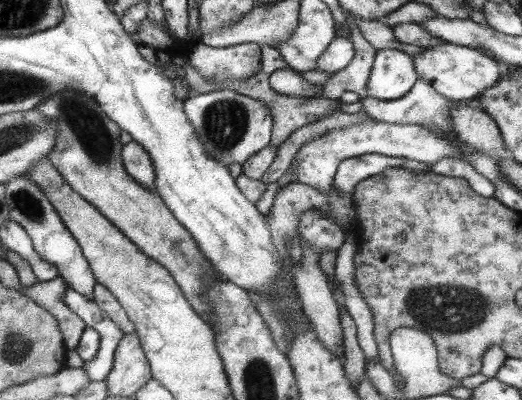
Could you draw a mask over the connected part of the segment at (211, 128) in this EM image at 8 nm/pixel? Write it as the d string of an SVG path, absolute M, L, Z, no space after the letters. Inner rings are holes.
M228 88L202 94L191 93L183 100L183 111L207 155L226 166L231 163L242 165L257 151L269 145L274 120L271 119L270 108L259 99L252 99Z

